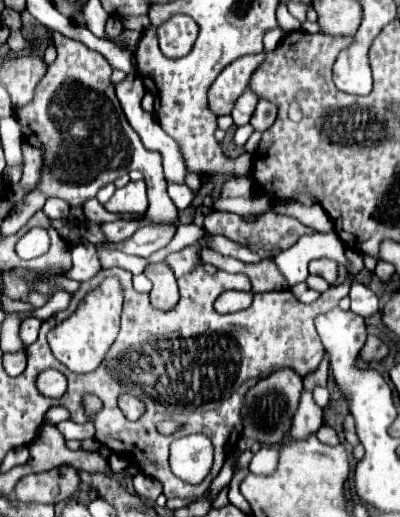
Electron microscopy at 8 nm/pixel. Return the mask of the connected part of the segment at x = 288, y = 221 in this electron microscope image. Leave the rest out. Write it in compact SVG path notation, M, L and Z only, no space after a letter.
M212 211L212 213L204 219L204 229L206 229L208 233L214 233L214 235L226 235L226 237L232 239L232 241L250 247L256 255L260 255L260 257L270 257L270 259L274 259L278 253L282 253L282 251L286 251L288 247L292 247L302 235L314 233L314 229L302 225L302 223L300 223L298 219L294 219L294 217L286 217L286 215L262 215L262 217L258 217L258 221L244 223L238 215L228 213L228 211Z

